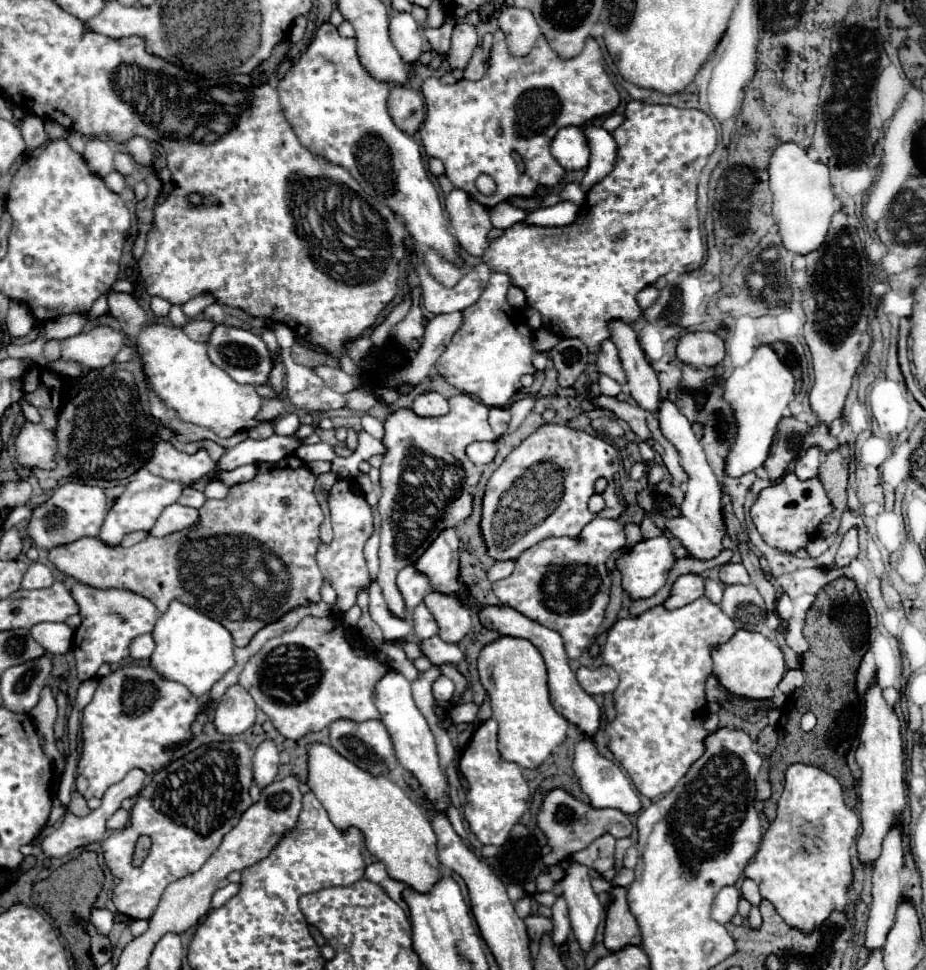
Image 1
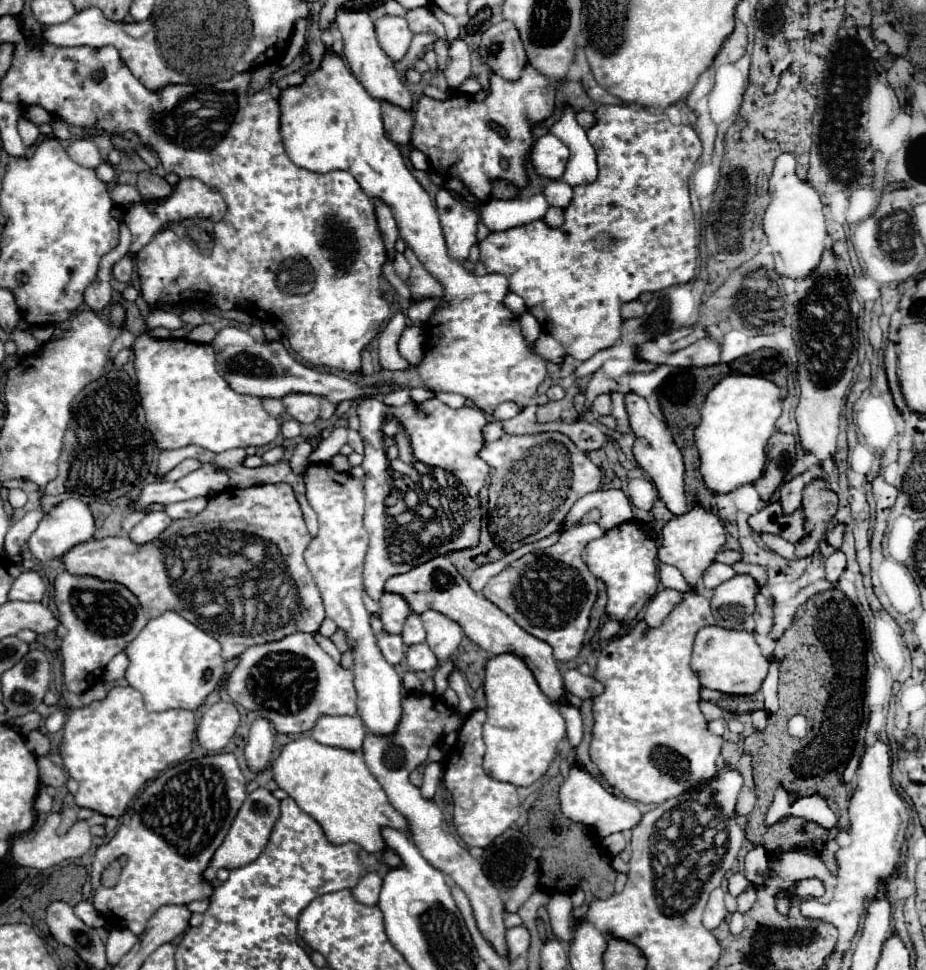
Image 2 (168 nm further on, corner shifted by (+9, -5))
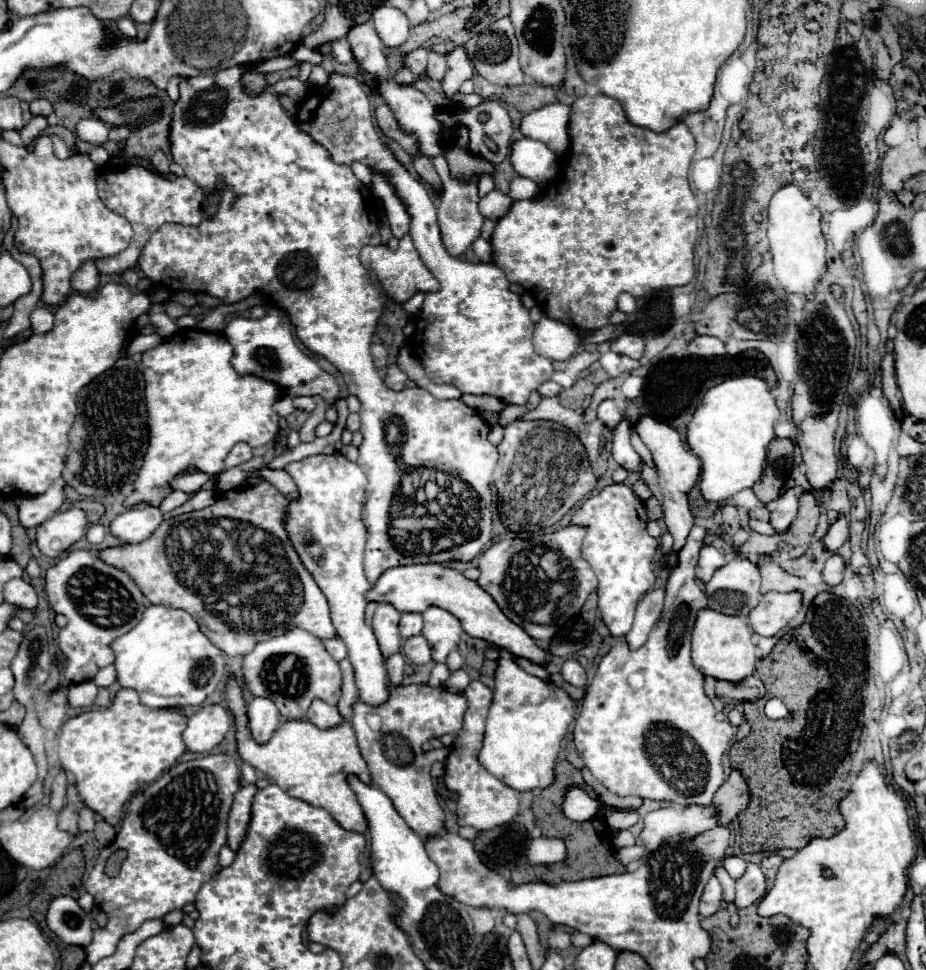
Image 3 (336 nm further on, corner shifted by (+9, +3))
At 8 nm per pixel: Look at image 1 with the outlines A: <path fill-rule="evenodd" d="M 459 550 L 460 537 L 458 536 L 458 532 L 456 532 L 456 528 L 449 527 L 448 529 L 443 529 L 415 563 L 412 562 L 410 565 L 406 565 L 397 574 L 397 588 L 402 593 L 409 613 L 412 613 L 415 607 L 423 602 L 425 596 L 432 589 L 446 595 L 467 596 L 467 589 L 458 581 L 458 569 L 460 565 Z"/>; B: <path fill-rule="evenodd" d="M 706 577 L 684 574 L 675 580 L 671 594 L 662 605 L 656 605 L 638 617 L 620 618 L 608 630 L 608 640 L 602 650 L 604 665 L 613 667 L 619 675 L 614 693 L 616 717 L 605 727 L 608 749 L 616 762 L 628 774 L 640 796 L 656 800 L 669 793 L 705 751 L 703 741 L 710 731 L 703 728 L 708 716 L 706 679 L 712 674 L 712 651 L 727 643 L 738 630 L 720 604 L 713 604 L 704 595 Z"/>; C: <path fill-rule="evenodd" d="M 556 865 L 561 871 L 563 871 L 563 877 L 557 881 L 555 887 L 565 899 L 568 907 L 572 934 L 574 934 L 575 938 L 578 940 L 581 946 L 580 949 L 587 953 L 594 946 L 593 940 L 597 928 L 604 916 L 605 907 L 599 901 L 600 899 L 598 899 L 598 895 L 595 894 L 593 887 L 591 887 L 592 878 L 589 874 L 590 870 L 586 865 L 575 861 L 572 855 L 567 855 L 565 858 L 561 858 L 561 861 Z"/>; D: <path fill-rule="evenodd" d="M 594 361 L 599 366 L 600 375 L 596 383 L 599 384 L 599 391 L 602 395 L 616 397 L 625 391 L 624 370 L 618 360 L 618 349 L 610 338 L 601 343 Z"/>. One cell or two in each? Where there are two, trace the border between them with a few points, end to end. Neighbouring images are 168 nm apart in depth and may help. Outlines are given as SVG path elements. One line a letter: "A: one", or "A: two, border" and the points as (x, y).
A: two, border (415, 563), (428, 578), (433, 588)
B: two, border (703, 595), (677, 608), (667, 609), (663, 604)
C: one
D: two, border (600, 374), (608, 374), (624, 385)

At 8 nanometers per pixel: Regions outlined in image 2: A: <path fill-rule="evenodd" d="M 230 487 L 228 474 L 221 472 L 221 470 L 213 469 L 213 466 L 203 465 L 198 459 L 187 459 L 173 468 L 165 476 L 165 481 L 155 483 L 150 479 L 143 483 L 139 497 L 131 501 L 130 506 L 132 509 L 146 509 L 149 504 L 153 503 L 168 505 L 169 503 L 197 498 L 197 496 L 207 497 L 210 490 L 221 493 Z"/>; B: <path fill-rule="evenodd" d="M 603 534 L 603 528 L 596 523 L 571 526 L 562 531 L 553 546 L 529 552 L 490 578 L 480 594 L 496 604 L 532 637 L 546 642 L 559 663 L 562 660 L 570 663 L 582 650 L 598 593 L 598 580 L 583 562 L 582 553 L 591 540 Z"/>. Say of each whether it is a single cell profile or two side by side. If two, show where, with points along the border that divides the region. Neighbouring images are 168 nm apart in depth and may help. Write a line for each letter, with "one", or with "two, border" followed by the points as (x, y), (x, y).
A: two, border (202, 464), (199, 468), (193, 469), (178, 479), (165, 481)
B: one

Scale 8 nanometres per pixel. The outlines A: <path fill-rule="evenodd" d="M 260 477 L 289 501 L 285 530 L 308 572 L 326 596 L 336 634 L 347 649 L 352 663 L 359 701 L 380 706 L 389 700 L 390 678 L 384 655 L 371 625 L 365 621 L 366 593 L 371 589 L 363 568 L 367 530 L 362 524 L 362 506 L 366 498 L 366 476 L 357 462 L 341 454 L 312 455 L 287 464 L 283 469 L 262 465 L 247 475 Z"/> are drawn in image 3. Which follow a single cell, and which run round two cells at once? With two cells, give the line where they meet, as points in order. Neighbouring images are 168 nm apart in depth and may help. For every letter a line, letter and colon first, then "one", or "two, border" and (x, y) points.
A: two, border (284, 467), (291, 475), (299, 494), (298, 498), (289, 501)

